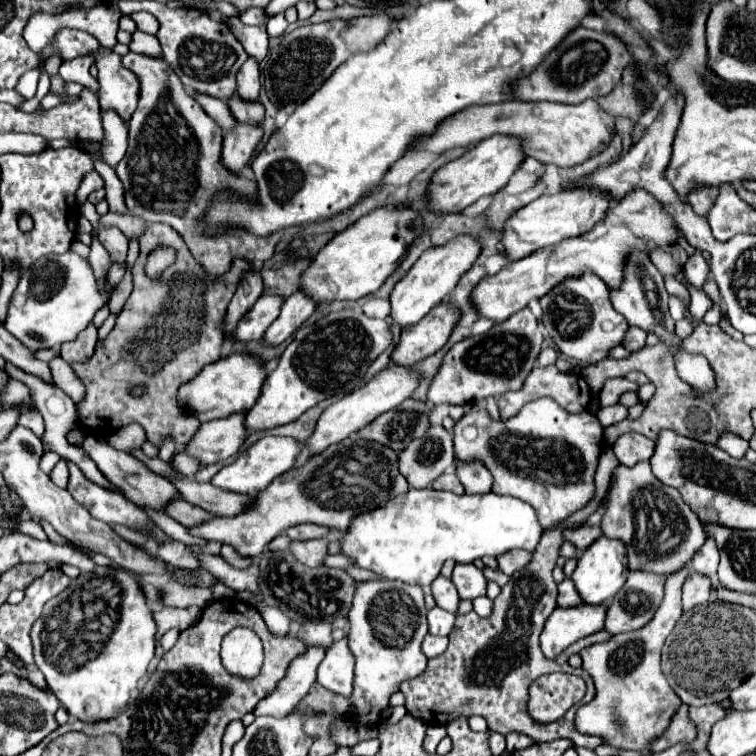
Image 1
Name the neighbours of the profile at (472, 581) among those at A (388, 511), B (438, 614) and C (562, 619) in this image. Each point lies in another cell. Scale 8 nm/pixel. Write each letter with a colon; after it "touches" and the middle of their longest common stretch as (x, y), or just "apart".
A: touches (464, 562)
B: apart
C: apart

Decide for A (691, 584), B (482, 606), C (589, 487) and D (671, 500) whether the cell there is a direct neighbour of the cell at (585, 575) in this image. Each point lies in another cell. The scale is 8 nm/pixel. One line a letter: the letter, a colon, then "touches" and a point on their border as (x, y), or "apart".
A: apart
B: apart
C: apart
D: touches (625, 547)

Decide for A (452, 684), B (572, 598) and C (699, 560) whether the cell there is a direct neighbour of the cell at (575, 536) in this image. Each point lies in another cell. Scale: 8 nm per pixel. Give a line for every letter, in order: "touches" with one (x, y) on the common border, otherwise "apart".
A: touches (563, 535)
B: apart
C: apart

